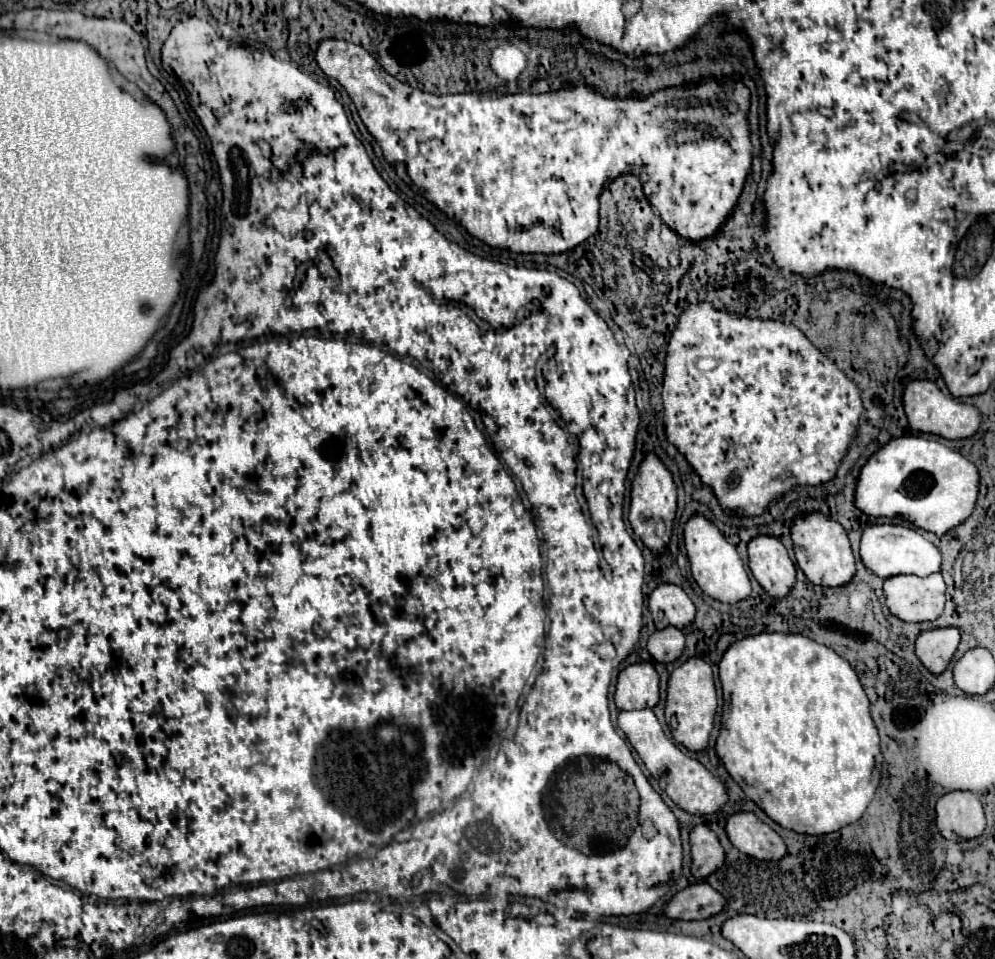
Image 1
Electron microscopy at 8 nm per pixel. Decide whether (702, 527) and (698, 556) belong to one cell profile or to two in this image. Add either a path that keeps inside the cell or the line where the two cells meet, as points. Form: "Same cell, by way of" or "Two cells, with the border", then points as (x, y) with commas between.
Same cell, by way of (701, 542)

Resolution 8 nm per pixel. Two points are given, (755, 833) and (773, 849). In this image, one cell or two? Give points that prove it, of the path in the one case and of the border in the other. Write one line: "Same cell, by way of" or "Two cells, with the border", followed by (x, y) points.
Same cell, by way of (764, 843)

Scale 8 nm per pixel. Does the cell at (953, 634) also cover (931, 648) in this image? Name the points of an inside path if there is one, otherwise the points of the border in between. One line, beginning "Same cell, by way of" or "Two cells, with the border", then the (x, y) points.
Same cell, by way of (941, 636)

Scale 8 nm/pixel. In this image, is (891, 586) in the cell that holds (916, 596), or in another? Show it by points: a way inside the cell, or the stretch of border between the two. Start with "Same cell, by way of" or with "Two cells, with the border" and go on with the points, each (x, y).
Same cell, by way of (904, 589)

